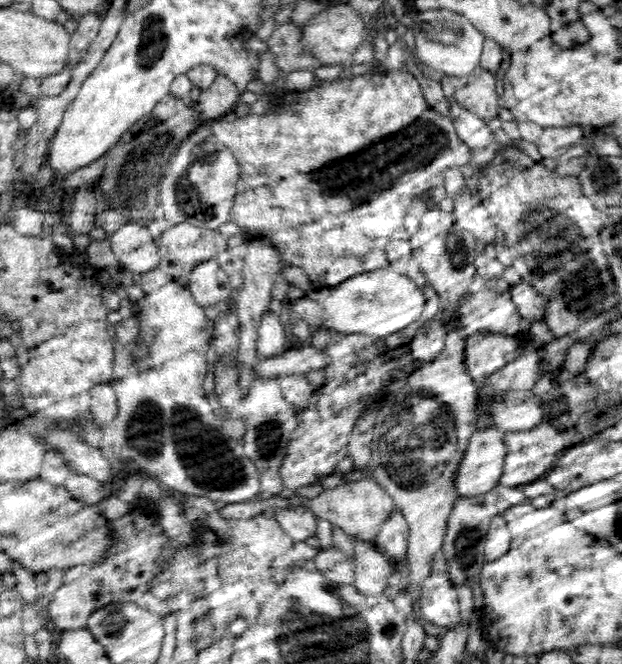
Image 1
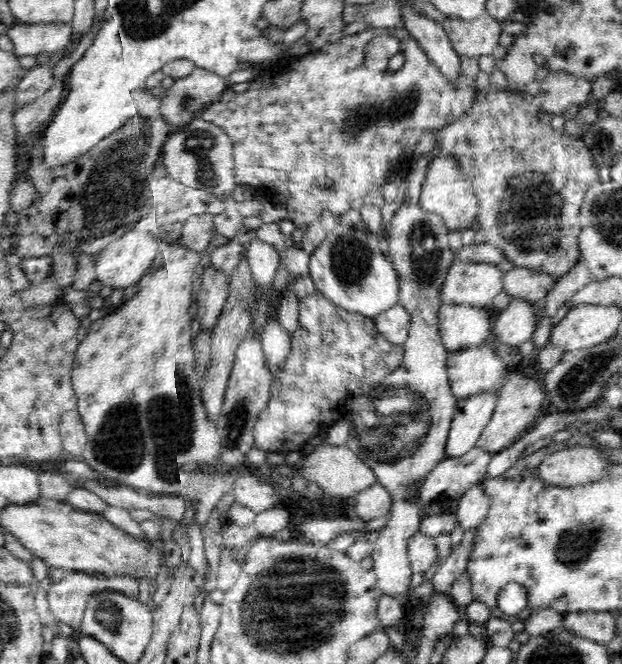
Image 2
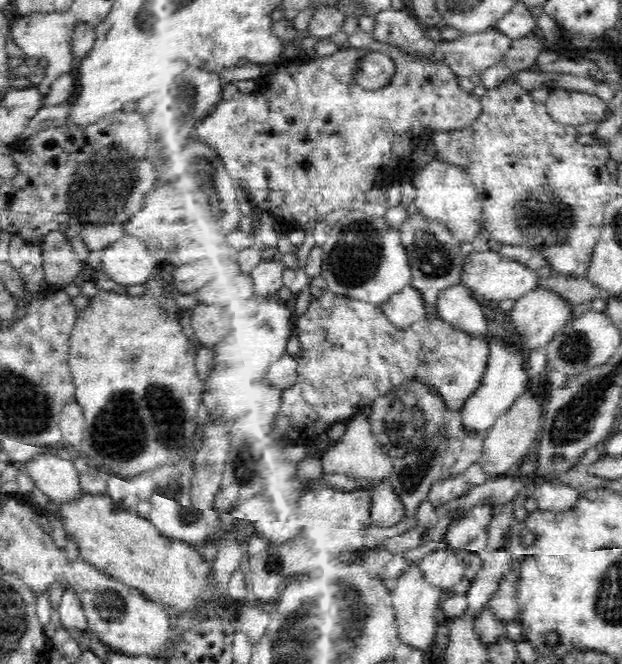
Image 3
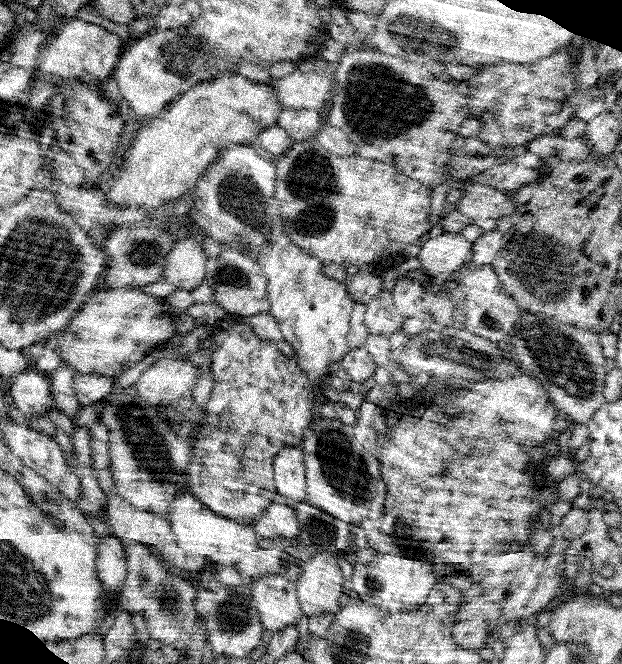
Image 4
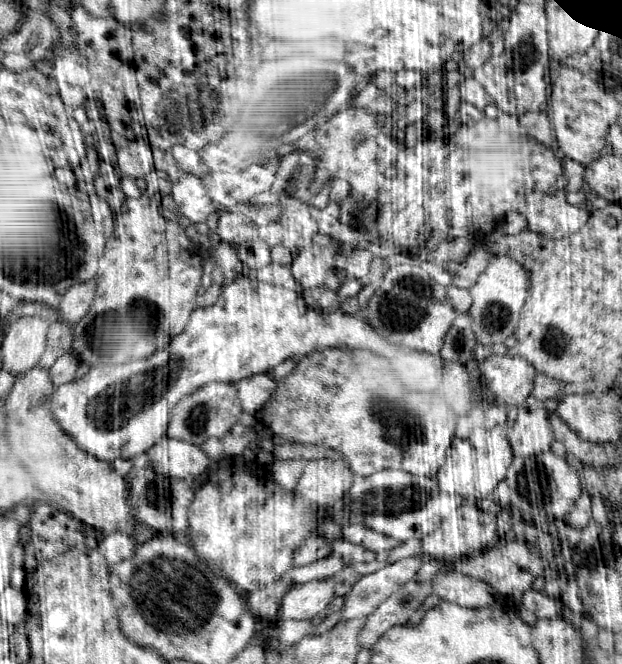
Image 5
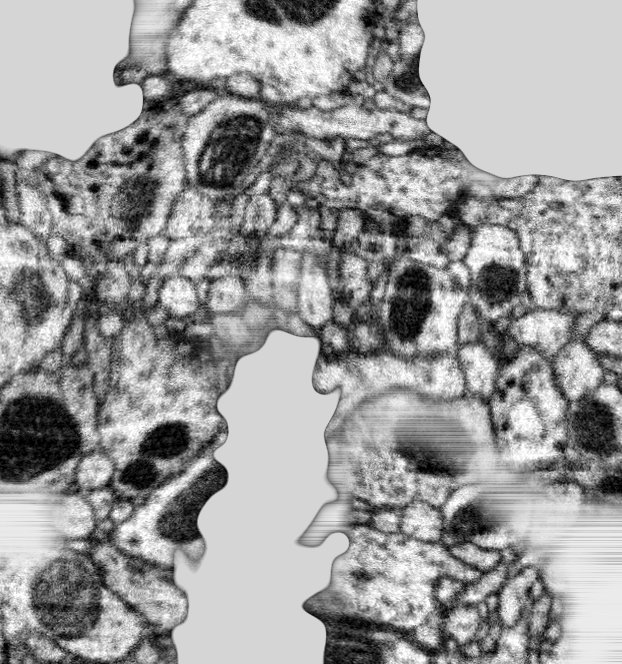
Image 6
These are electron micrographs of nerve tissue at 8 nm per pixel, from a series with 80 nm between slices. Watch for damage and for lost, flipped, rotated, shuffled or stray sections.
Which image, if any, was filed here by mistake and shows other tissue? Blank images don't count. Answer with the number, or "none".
none

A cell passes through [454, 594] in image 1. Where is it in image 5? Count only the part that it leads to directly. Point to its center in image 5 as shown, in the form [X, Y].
[311, 600]

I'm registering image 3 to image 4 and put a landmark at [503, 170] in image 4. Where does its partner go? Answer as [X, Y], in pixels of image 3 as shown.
[19, 268]

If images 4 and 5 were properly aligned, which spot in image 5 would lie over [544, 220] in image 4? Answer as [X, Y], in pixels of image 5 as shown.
[149, 104]

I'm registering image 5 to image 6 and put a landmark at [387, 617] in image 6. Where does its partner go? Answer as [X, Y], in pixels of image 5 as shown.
[234, 573]

